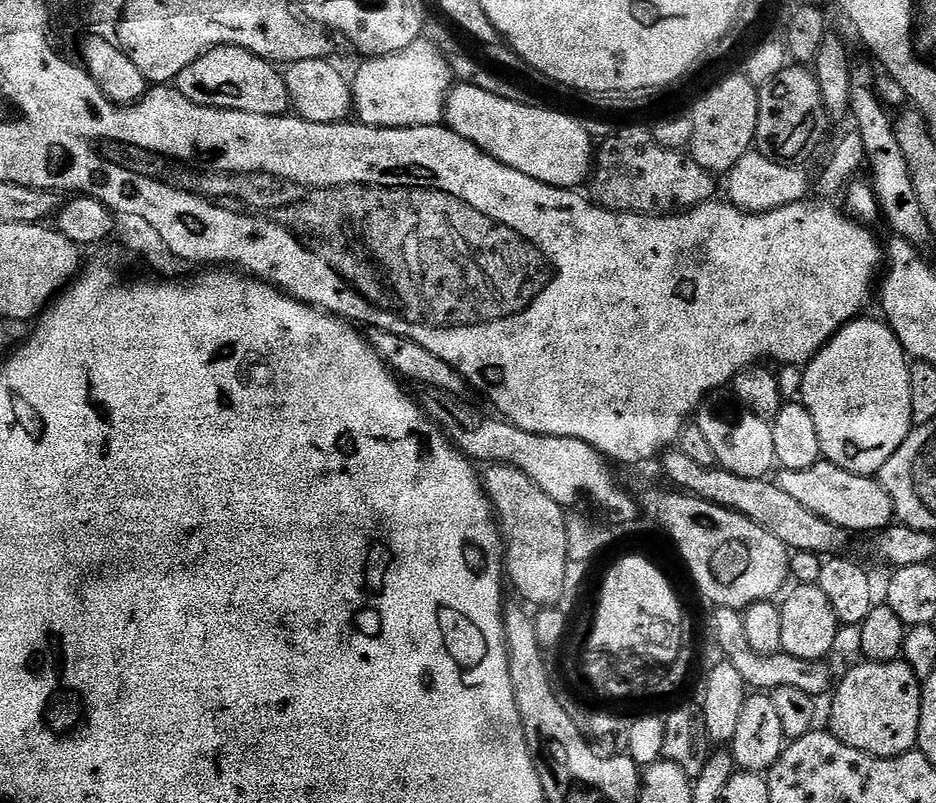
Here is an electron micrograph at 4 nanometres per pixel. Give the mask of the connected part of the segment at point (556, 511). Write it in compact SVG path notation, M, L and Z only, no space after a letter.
M494 464L485 472L488 473L482 476L484 494L492 505L498 525L498 536L502 541L502 568L507 583L516 587L525 605L555 605L563 593L563 579L569 562L565 509L554 502L550 494L538 490L538 486L534 486L522 470L509 464Z

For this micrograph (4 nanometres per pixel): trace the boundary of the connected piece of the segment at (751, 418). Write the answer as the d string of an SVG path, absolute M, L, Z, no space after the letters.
M705 402L696 409L694 422L702 430L710 450L714 450L714 458L719 467L742 478L763 480L769 475L771 468L777 467L772 425L748 409L732 404Z

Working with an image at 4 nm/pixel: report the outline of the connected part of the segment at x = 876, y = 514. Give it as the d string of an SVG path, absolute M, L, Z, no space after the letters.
M821 460L806 470L784 470L777 474L776 483L790 498L797 499L811 513L843 529L845 532L874 534L893 523L895 512L890 496L875 477L860 476L842 470L834 463Z

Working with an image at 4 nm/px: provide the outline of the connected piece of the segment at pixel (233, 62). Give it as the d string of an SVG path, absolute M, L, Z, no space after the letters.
M234 46L211 48L204 56L199 56L174 81L176 91L198 106L221 108L222 110L242 110L246 114L263 116L283 116L289 111L288 82L278 73L277 65L258 58L254 53Z

